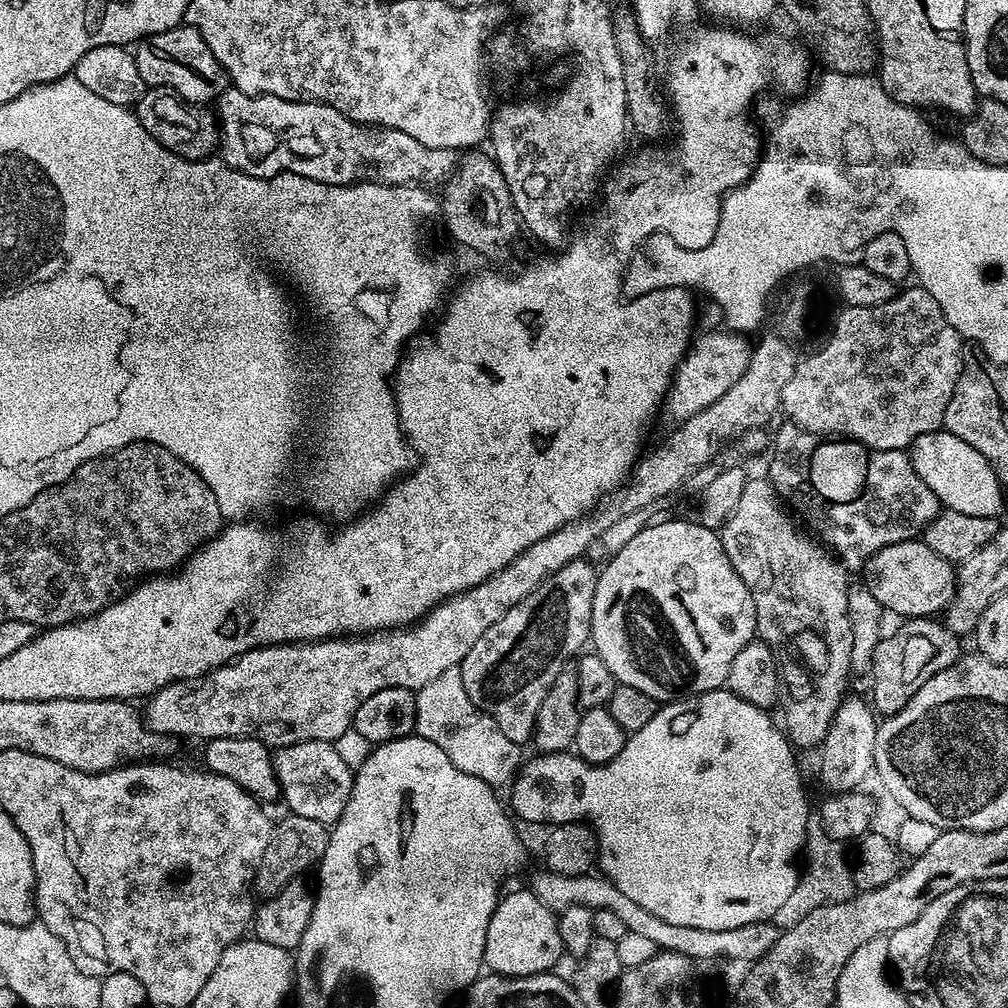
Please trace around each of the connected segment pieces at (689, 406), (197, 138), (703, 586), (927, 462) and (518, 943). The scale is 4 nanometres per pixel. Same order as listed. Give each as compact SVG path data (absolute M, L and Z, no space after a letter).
M708 332L705 336L697 335L691 341L690 347L684 354L676 373L672 375L672 384L668 387L668 395L662 405L663 411L668 411L668 416L673 422L681 422L690 419L692 415L698 414L702 410L718 399L722 398L730 386L734 386L734 382L738 382L739 378L746 372L746 368L750 364L753 345L747 344L742 337L736 332Z
M149 87L134 105L140 124L166 150L187 160L209 159L220 147L220 126L211 107L186 101L167 88Z
M661 519L659 522L651 523L647 528L635 535L618 554L614 554L611 560L599 569L596 578L596 589L594 590L594 606L592 607L592 634L590 644L595 655L610 666L610 674L614 674L617 684L634 686L634 690L642 690L642 694L650 694L658 702L671 702L683 700L686 696L697 696L703 692L713 692L716 688L724 688L730 674L730 662L738 655L738 650L746 646L757 635L756 631L756 607L754 598L742 582L738 570L726 558L726 550L722 546L719 535L713 529L702 523L692 520L668 520Z
M944 429L919 435L908 447L911 464L915 472L944 508L961 511L962 514L978 518L998 518L1004 508L1003 485L989 460L968 442Z
M505 891L488 917L484 947L487 971L497 976L533 976L553 971L560 956L565 955L557 917L531 891Z

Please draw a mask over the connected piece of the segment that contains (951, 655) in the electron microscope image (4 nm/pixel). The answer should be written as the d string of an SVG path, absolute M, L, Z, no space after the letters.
M908 618L897 632L881 635L877 648L873 652L873 666L870 673L872 680L872 700L870 704L881 717L892 716L934 674L946 670L962 655L961 637L948 629L948 625L936 618Z

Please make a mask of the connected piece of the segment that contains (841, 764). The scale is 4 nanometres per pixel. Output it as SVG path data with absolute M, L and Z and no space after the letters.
M852 694L845 695L840 701L838 710L830 722L830 728L826 730L826 738L820 744L818 755L820 755L820 780L828 787L829 793L852 792L864 779L874 772L874 738L876 737L876 726L878 716L867 703L864 704L858 697Z

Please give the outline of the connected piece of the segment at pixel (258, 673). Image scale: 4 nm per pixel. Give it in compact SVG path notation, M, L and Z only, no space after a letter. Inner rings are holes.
M672 440L672 448L657 447L649 456L647 453L622 490L605 496L591 512L554 530L554 534L542 538L542 542L534 542L534 546L522 550L510 566L498 570L478 586L435 604L416 623L383 632L255 648L204 676L175 680L162 686L162 690L147 697L148 709L145 707L142 715L155 732L173 738L189 736L199 742L245 736L278 749L311 740L336 741L344 731L352 728L358 706L366 702L370 694L387 688L417 690L446 670L459 668L474 642L478 642L510 606L522 602L530 590L566 562L581 559L591 540L605 533L623 515L649 505L654 498L679 493L684 477L716 455L712 448L700 452L700 448L684 444L684 440L680 440L680 448L676 448L676 440Z

